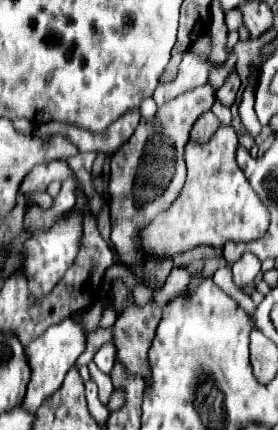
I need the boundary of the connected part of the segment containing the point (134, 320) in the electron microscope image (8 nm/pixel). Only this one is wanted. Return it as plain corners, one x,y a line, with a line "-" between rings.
150,300
144,308
130,304
112,326
112,342
116,346
118,362
128,374
140,374
148,378
146,352
152,344
156,326
162,318
164,306

